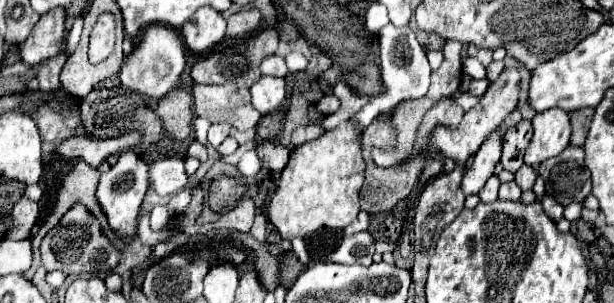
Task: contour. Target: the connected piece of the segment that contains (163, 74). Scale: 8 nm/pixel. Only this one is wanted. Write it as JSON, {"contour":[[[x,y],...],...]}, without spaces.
{"contour":[[[151,25],[141,35],[137,47],[125,57],[119,69],[119,79],[127,89],[139,91],[141,95],[147,97],[161,99],[169,89],[179,87],[179,77],[183,73],[183,67],[185,67],[185,49],[179,33],[167,25]]]}

